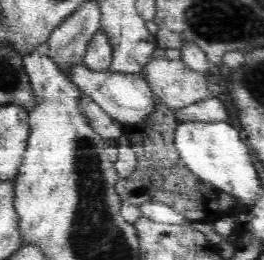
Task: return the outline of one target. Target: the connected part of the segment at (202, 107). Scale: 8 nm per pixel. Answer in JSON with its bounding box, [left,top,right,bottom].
[175,96,228,122]

